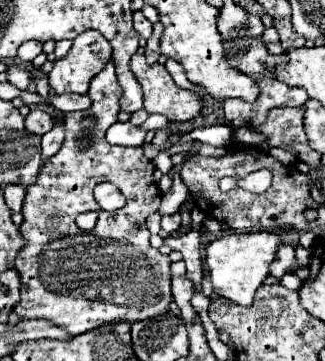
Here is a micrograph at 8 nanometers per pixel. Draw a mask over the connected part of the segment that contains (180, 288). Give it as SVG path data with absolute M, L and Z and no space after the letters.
M175 262L171 264L171 290L173 290L173 300L181 308L181 318L185 322L199 320L197 312L191 306L191 296L193 296L193 284L185 276L185 262Z

